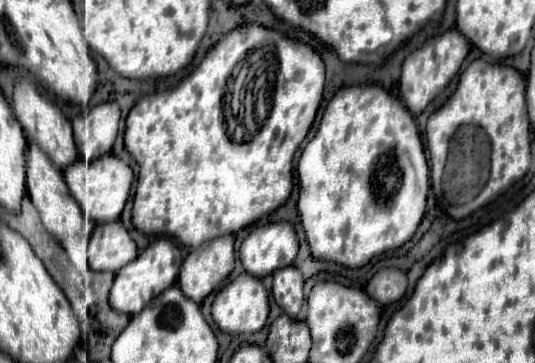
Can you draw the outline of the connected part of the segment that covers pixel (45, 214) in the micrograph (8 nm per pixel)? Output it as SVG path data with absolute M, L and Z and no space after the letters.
M30 143L26 149L26 187L28 187L28 195L30 195L32 203L40 211L44 227L56 239L62 239L64 235L78 235L82 231L82 227L84 227L82 211L80 211L80 205L76 203L76 199L72 199L68 185L64 183L62 169L56 167L36 143Z

